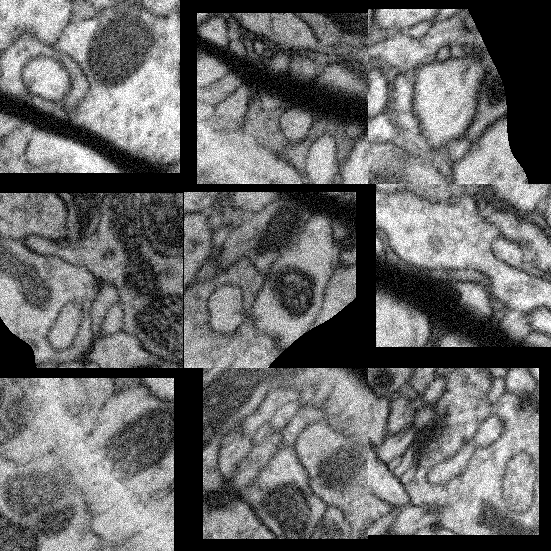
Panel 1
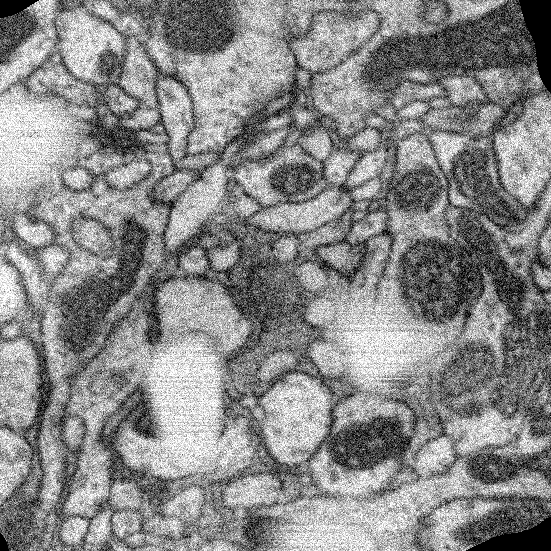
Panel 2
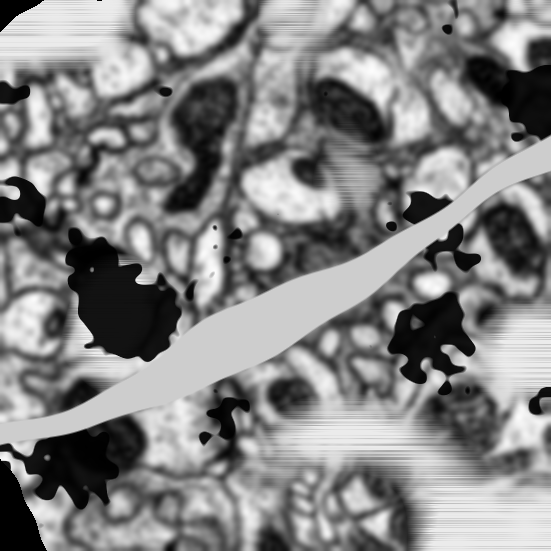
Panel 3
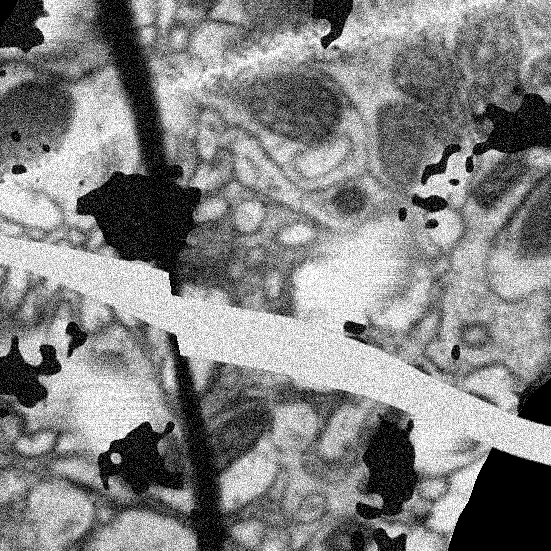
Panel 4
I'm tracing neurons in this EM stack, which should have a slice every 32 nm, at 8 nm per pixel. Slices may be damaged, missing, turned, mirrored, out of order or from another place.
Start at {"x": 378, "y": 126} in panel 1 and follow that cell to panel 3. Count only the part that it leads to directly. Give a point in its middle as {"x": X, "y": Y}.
{"x": 143, "y": 130}

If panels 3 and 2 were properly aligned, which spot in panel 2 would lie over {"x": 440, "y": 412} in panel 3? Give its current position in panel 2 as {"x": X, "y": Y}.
{"x": 414, "y": 272}

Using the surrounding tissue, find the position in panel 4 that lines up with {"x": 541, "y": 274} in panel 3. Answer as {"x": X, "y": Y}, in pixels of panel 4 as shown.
{"x": 414, "y": 230}

